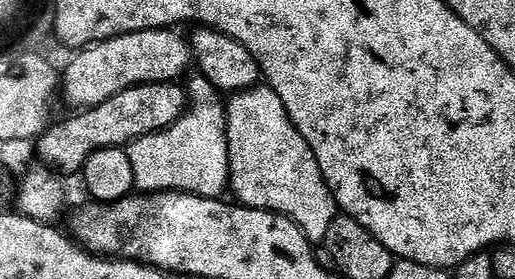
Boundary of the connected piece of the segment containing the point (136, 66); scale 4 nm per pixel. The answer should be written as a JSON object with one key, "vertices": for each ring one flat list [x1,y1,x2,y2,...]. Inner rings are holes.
{"vertices":[[153,28,147,32,137,32,136,34,124,34,111,40,102,40,99,44,91,44,89,48,83,48,77,53,78,56,70,65,66,72,60,76,60,92,70,104,75,104,75,109,85,110,100,106,100,102,108,102,116,94,128,90,132,86,141,84,155,84,156,82,181,81,191,71,192,53,189,39,185,35,181,36,181,31,169,28]]}

